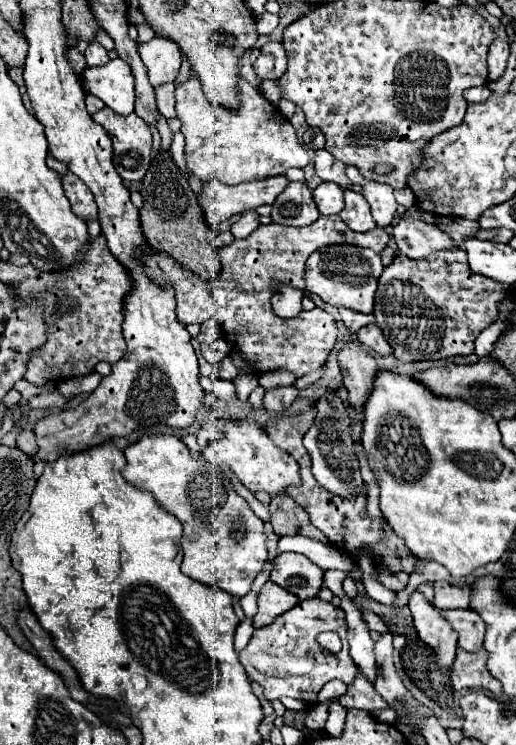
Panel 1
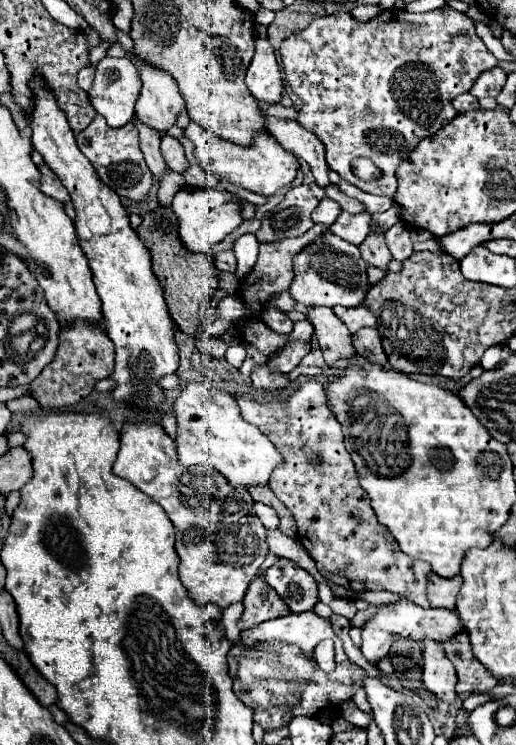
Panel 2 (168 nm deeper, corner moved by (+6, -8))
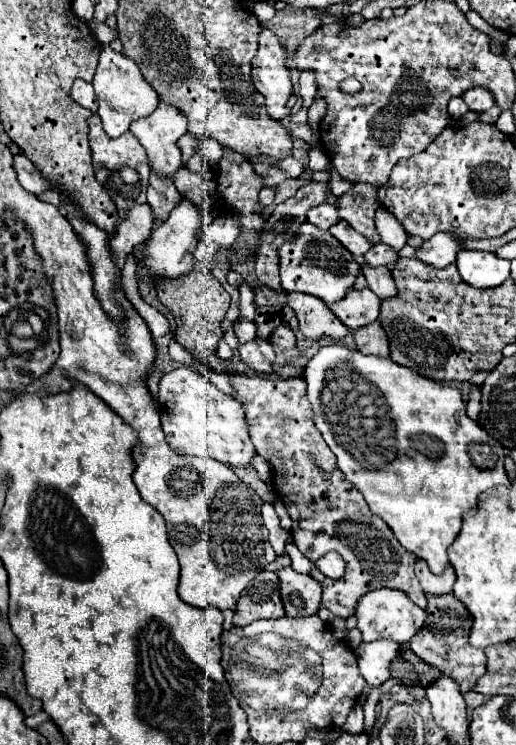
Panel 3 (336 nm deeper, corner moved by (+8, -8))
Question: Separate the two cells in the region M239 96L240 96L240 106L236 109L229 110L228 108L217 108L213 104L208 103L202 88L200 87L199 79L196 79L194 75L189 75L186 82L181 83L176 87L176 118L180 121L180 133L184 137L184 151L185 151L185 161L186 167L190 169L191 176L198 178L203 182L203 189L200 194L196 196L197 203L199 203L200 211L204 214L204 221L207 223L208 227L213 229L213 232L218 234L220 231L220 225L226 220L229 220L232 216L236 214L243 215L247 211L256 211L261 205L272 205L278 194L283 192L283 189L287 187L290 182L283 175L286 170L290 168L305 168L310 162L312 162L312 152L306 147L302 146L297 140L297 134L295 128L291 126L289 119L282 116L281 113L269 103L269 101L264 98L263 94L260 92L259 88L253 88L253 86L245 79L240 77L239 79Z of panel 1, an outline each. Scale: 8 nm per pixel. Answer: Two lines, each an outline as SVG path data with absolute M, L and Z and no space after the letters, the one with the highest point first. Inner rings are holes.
M189 75L186 82L176 87L176 118L180 121L180 133L184 137L184 151L186 167L190 169L191 176L203 183L218 181L229 186L239 185L242 182L266 180L270 177L283 175L290 168L305 168L312 162L312 152L302 146L297 140L295 128L289 119L264 98L259 88L253 86L245 79L239 79L240 106L236 109L217 108L208 103L199 79Z
M284 175L267 178L266 180L242 182L239 185L229 186L218 181L203 183L203 189L196 196L200 211L204 214L204 221L213 232L218 234L220 225L236 214L243 215L247 211L256 211L261 205L272 205L278 194L283 192L290 182Z

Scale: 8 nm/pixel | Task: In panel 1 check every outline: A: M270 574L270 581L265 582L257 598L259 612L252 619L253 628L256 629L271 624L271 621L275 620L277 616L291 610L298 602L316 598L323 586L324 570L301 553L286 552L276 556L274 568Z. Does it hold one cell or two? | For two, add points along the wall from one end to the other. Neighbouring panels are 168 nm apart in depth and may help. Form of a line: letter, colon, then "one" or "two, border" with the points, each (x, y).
A: two, border (270, 581), (272, 580), (284, 589), (287, 589), (300, 600)

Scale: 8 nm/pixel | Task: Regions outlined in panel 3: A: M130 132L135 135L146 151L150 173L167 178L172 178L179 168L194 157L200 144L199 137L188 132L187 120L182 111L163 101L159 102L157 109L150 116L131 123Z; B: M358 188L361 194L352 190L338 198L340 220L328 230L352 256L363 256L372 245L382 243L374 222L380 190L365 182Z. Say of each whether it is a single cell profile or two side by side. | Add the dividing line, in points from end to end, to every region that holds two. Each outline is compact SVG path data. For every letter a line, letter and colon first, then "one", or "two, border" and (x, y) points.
A: two, border (187, 130), (177, 141), (181, 160), (184, 164)
B: two, border (340, 219), (344, 219), (372, 244)

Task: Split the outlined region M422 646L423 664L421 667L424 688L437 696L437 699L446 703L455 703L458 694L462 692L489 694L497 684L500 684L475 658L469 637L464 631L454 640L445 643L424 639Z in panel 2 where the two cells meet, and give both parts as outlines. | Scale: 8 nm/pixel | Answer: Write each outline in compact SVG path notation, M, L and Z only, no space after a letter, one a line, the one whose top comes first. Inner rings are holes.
M463 631L454 640L442 643L442 647L456 670L457 695L462 692L489 694L500 684L475 658L466 632Z
M424 639L422 679L424 688L446 703L455 703L457 676L454 664L447 658L442 642Z

